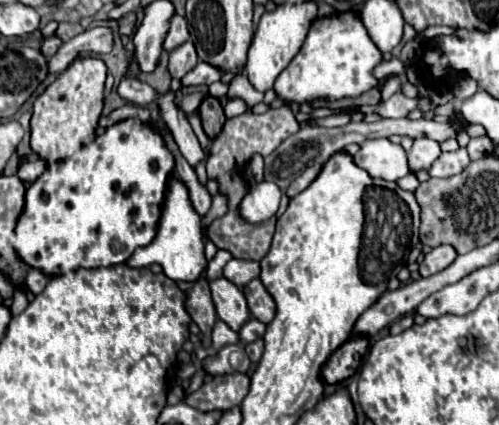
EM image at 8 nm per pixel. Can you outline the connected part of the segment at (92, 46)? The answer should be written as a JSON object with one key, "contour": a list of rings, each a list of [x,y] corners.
{"contour":[[[94,27],[84,31],[82,35],[74,37],[66,45],[60,47],[60,51],[48,59],[48,71],[50,73],[62,73],[70,61],[74,61],[78,55],[86,51],[94,53],[108,53],[112,49],[112,33],[108,27]]]}

